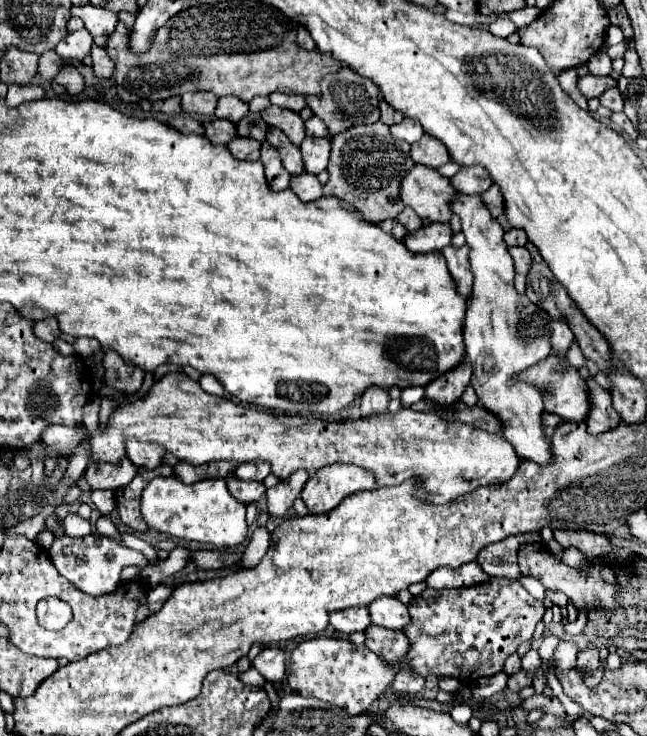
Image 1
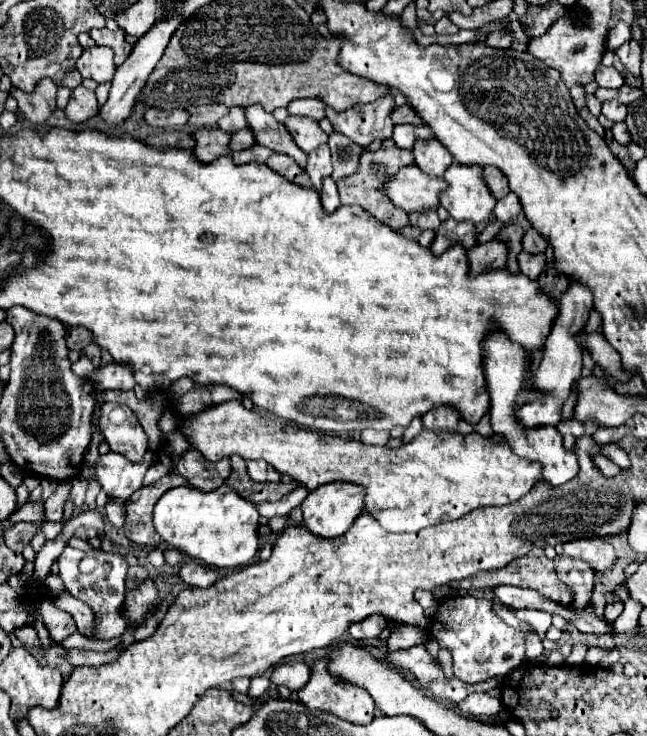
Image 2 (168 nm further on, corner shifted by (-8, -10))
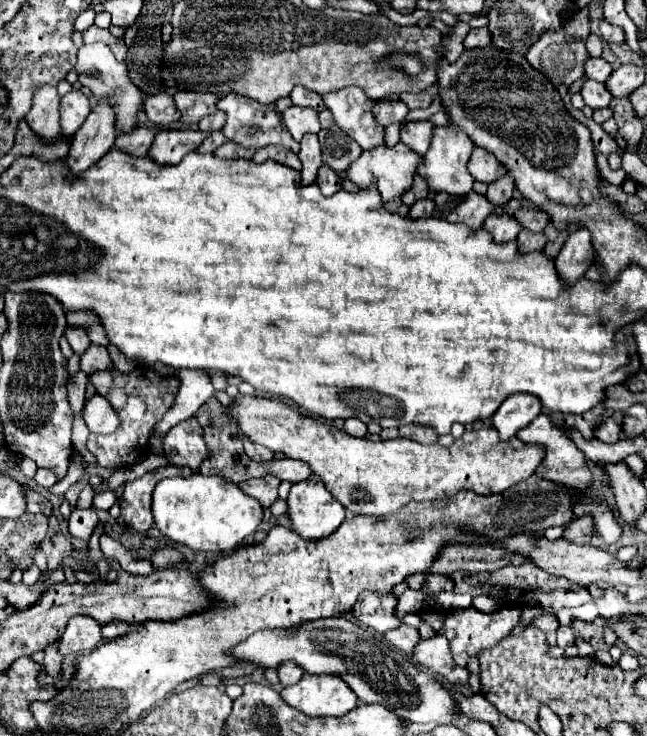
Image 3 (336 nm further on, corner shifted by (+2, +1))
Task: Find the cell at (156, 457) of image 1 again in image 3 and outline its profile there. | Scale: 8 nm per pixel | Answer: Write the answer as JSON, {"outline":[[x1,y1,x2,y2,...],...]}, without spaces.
{"outline":[[98,394,86,400,84,422,88,424,90,432,96,432,96,434,112,434,114,430,120,428,118,412,112,408,112,404,104,396,98,396]]}

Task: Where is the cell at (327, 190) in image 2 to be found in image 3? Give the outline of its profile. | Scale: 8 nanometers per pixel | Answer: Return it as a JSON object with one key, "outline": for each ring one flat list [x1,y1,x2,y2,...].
{"outline":[[322,166,322,168,318,170,316,184,318,184,318,188,320,188,320,192,322,192,324,196,332,196,332,194,336,194,336,192,342,188,338,174,332,172,332,168,328,168,328,166]]}

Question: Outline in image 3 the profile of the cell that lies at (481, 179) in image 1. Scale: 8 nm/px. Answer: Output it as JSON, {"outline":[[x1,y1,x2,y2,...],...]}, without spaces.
{"outline":[[474,148,472,160,468,162,468,170,478,182,486,182,486,184,490,184,492,180,498,180,506,174,504,166,490,152,486,152,482,148]]}

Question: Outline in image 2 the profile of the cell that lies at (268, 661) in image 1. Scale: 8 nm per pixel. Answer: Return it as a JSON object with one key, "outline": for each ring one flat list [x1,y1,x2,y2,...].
{"outline":[[286,661,270,673,274,685,284,685,290,691,300,691,310,679,310,667,304,661]]}

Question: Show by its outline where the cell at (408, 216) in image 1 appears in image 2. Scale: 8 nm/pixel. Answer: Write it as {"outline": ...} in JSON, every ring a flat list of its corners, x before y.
{"outline":[[422,211,422,213,410,213,410,225,416,225,420,229,438,229,440,219,436,211]]}

